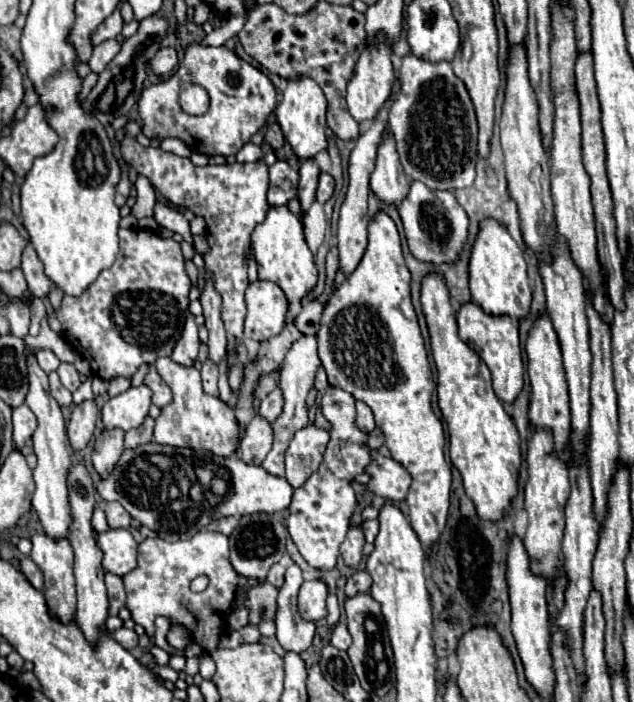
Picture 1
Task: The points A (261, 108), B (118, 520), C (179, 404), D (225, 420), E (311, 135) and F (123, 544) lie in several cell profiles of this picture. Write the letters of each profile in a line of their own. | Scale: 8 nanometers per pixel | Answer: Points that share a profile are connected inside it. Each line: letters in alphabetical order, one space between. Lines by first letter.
A
B
C D
E
F

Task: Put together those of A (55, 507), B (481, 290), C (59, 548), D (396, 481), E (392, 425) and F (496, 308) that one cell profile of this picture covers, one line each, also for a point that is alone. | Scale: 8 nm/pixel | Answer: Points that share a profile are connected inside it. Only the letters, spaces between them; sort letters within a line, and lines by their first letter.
A
B F
C
D
E

